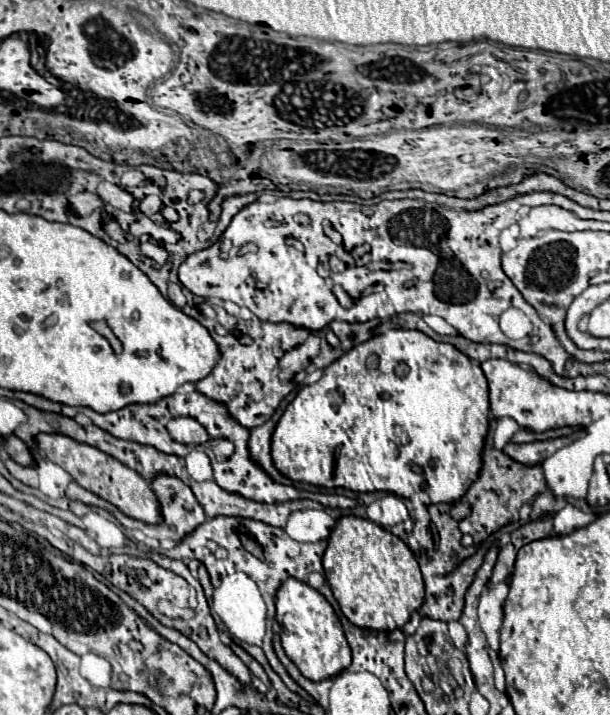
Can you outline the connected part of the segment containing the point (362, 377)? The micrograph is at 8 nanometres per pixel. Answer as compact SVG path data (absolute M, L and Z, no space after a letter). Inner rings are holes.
M387 330L383 334L377 334L369 338L367 342L355 346L353 350L345 352L337 362L329 364L325 368L325 374L319 382L305 386L299 390L295 400L287 406L285 414L281 416L275 432L273 432L273 444L271 444L271 456L275 466L291 480L295 482L309 482L325 488L347 488L353 492L391 492L399 498L407 498L415 504L451 504L465 496L469 486L479 478L481 472L481 450L485 444L485 436L489 430L489 384L481 370L481 366L461 354L453 344L435 342L427 334L419 330Z

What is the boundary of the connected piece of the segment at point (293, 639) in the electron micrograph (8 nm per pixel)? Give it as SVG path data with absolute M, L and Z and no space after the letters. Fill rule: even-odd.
M287 578L275 594L275 606L277 606L275 618L281 624L283 650L305 678L313 682L327 680L337 676L351 664L351 650L343 634L343 626L333 606L325 600L323 594L313 590L307 582Z

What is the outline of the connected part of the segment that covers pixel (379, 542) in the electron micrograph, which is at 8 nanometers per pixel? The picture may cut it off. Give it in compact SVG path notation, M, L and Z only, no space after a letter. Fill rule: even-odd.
M343 516L335 522L323 554L323 568L343 614L361 628L385 632L403 628L423 604L425 588L413 552L401 538L367 518Z

